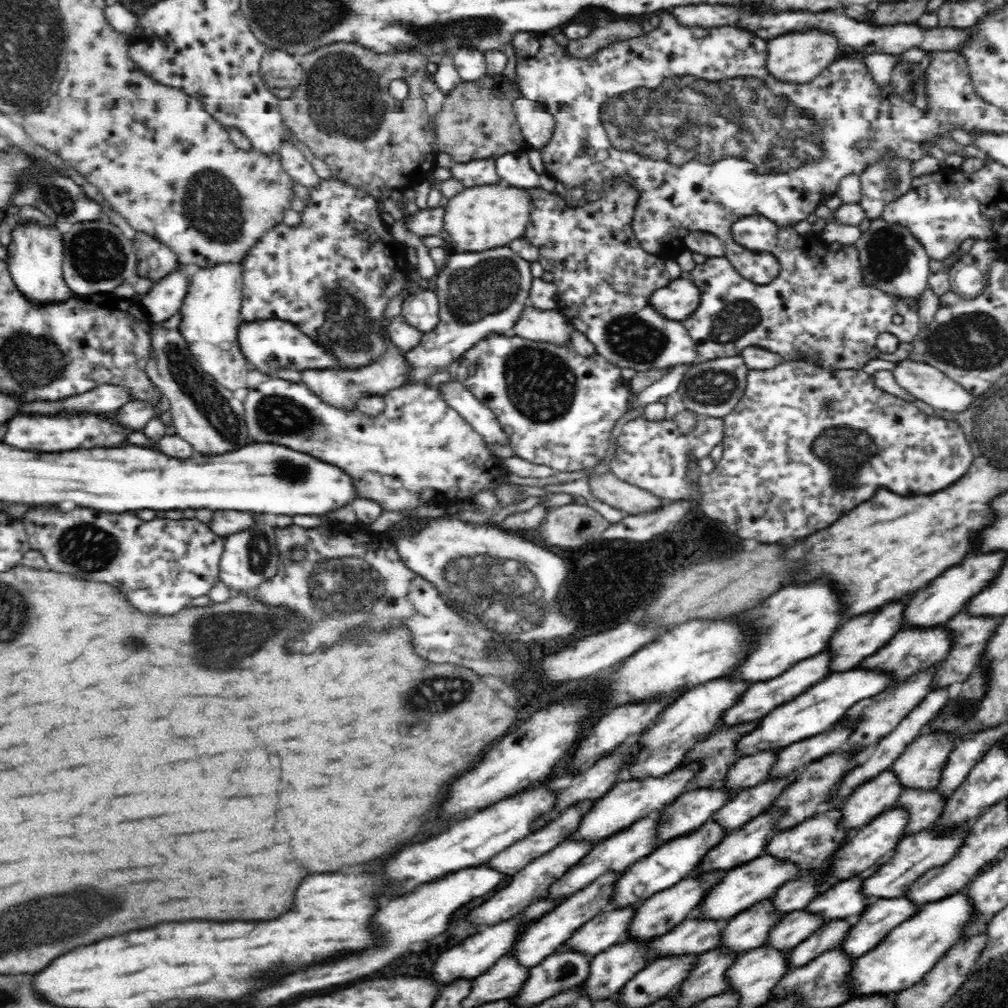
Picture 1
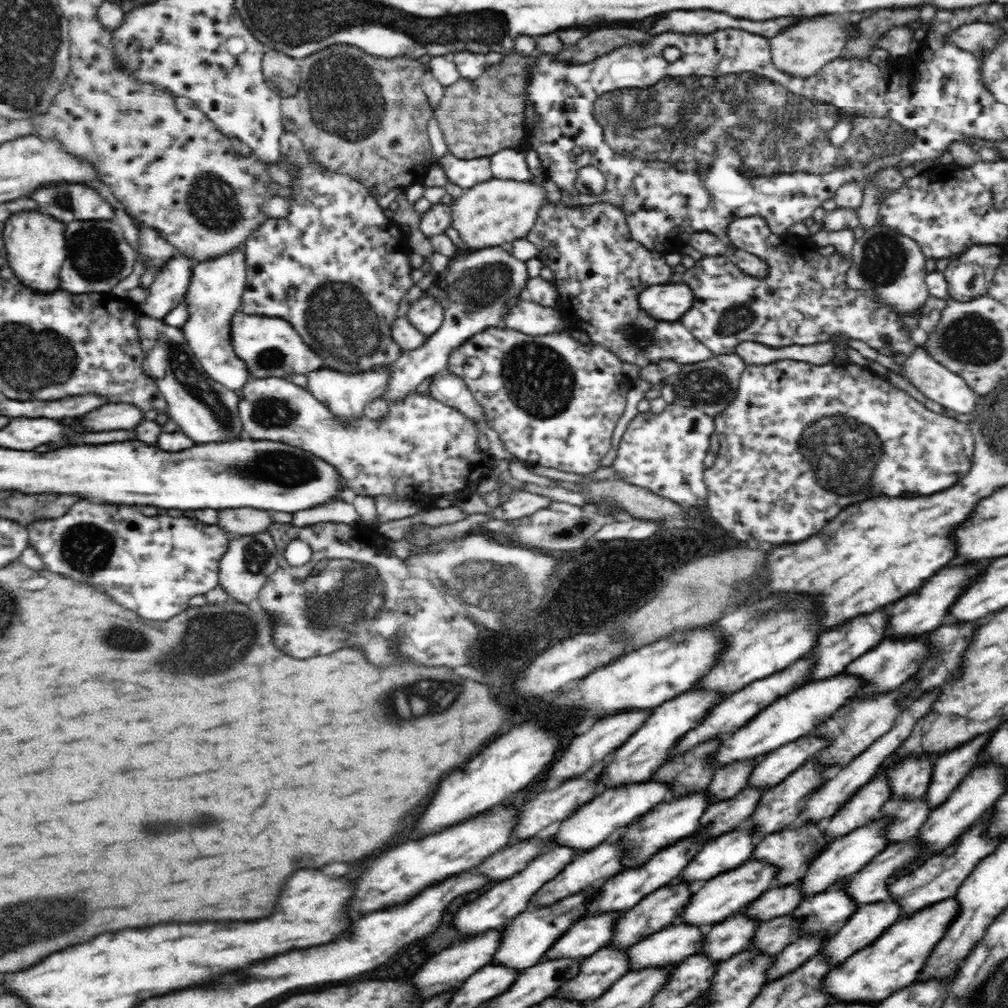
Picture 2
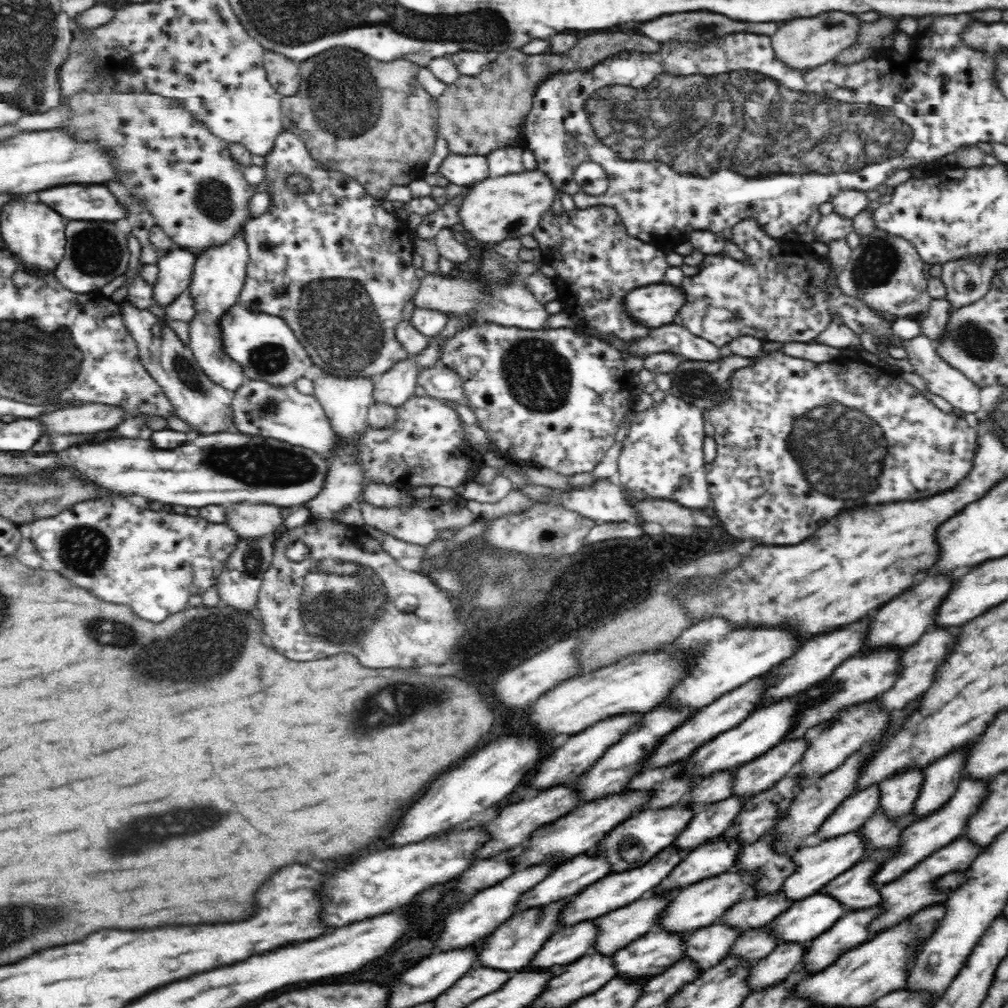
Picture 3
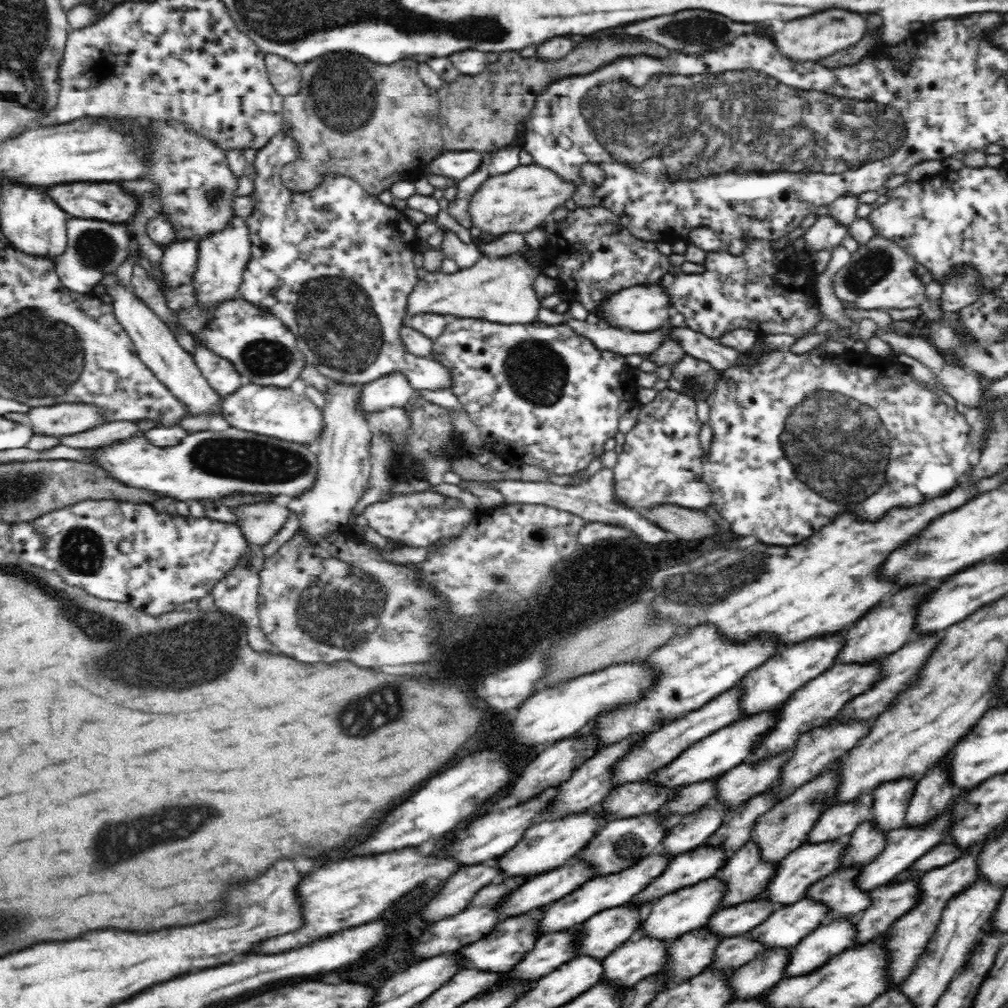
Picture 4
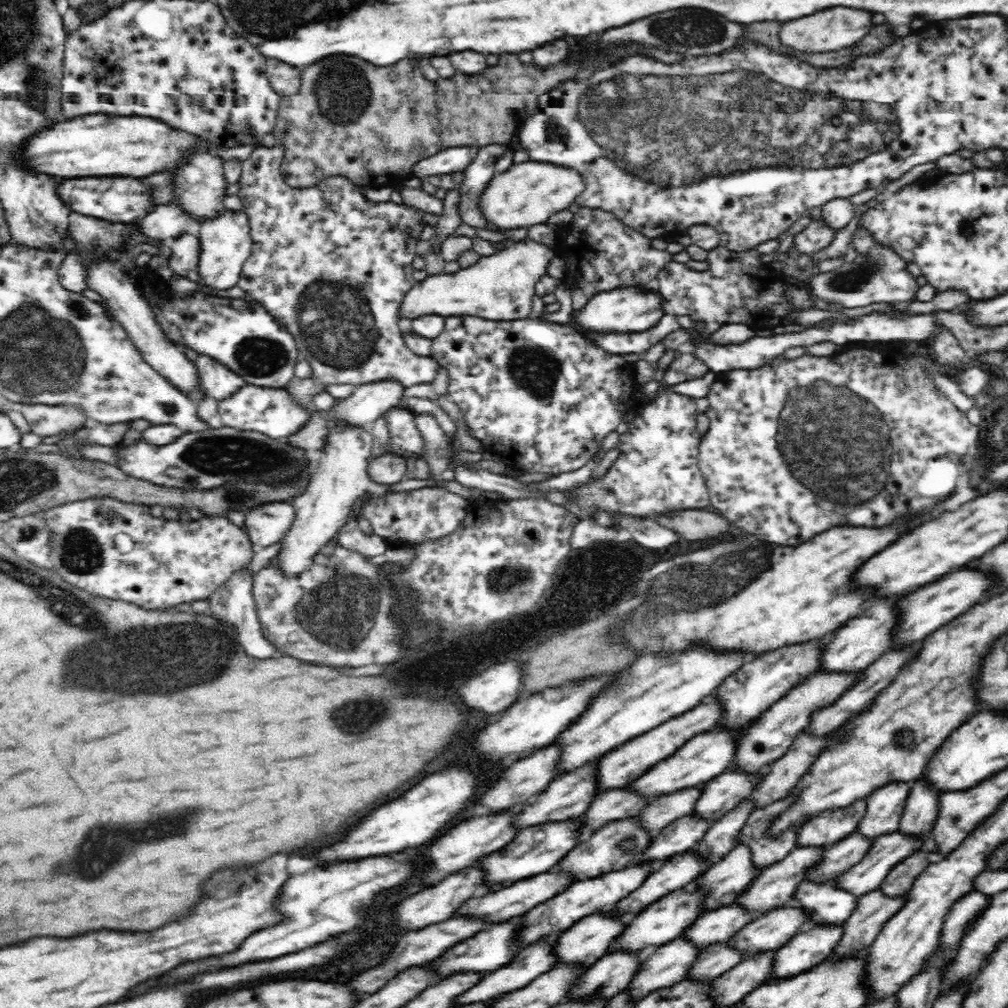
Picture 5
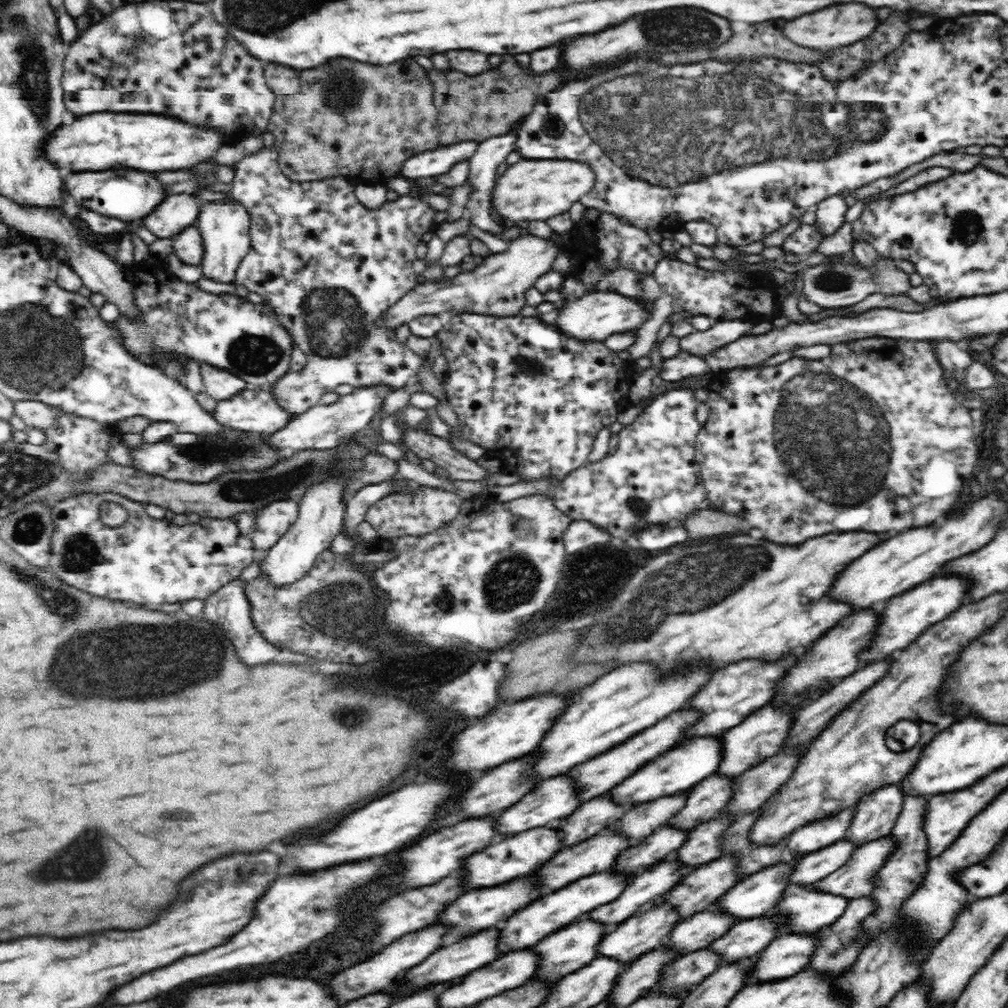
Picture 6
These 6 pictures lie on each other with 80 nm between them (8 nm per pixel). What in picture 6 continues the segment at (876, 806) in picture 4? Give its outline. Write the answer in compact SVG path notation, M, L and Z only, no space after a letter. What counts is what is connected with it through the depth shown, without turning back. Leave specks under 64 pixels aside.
M898 784L886 785L863 796L855 808L846 838L855 846L889 836L896 824L905 799Z

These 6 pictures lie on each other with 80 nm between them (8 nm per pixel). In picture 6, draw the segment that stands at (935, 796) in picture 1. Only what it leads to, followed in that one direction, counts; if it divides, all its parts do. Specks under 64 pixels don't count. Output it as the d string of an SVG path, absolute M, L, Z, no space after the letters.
M844 838L826 848L807 853L793 868L790 881L808 887L823 880L826 875L836 872L854 854L857 847L860 844L855 846L850 839Z

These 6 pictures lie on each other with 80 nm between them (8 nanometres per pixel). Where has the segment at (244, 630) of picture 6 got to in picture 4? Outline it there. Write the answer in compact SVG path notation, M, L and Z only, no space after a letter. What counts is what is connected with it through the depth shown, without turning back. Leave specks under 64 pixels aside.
M246 542L245 554L241 556L240 562L228 574L222 576L222 579L214 585L211 590L215 600L215 610L222 610L236 616L245 624L248 632L248 642L254 650L262 652L262 650L270 650L270 641L260 628L260 619L258 614L258 593L261 581L259 572L262 572L268 565L267 557L263 551L263 545L254 545Z

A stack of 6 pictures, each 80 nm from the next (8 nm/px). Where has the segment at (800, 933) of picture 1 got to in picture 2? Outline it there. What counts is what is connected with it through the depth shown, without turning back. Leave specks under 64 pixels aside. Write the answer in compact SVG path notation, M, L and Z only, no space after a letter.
M792 916L774 917L758 927L753 938L754 946L749 950L775 956L794 944L798 937L799 923Z

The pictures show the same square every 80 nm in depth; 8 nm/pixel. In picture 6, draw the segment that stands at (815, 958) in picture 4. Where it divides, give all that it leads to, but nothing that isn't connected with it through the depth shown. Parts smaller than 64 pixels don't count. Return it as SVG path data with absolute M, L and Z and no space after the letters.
M815 933L784 934L755 959L754 982L774 981L794 976L808 968L812 950L816 948Z

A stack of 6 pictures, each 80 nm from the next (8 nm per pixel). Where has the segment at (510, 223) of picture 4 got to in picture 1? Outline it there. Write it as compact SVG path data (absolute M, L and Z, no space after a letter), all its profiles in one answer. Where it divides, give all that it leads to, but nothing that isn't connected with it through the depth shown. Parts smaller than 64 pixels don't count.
M498 184L466 187L449 198L444 207L442 230L450 236L447 242L449 252L482 252L486 249L509 245L518 236L524 235L526 224L530 223L533 200L525 188L501 188Z

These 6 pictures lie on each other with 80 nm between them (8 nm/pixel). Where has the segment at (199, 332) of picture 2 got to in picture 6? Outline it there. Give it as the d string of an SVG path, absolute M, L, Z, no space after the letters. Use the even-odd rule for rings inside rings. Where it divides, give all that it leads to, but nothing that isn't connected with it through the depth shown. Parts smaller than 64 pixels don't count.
M212 202L201 206L196 226L204 247L200 262L202 276L222 284L235 282L235 272L251 247L250 221L249 212L236 202ZM210 364L200 366L202 386L199 393L206 393L216 401L224 401L233 398L238 392L245 389L246 382L231 372Z

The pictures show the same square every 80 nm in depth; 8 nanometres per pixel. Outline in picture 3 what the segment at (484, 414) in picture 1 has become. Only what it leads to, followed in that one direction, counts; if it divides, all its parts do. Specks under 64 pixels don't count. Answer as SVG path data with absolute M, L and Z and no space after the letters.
M434 365L424 369L417 376L417 384L425 388L427 396L444 402L456 402L470 408L470 403L463 392L461 378L448 367Z

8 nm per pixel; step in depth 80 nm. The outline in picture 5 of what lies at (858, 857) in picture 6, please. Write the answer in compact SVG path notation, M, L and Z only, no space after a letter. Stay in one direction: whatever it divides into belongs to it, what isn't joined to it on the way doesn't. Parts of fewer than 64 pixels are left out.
M899 830L886 835L880 835L873 840L873 845L870 850L866 852L865 857L859 863L854 864L845 873L834 876L836 880L836 887L842 891L848 891L856 897L873 892L875 889L880 888L886 882L887 874L897 864L906 860L909 856L917 853L922 847L928 846L921 836L914 836L913 834L904 834Z

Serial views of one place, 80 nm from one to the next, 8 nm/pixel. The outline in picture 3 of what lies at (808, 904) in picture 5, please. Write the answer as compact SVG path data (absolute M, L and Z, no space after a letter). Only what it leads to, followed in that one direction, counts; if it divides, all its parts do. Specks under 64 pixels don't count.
M893 847L870 852L851 869L834 877L820 893L839 900L847 911L880 905L882 893L874 878L874 872L878 872L878 868L882 868L882 864L890 856L894 856Z

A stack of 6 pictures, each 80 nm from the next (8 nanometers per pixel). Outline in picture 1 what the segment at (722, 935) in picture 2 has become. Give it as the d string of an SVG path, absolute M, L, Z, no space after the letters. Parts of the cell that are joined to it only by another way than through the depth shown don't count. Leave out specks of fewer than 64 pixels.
M770 899L753 904L732 920L725 922L721 948L744 953L768 945L770 931L786 916Z

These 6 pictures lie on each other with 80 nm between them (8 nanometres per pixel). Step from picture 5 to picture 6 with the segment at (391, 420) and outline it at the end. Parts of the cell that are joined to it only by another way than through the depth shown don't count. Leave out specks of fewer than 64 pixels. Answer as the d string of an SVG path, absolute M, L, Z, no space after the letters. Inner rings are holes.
M397 415L396 426L402 430L397 446L404 454L411 450L421 459L434 462L446 478L453 480L471 480L486 482L493 474L478 466L475 460L469 459L465 454L456 452L446 440L438 436L431 436L420 429L413 428L405 422L404 416ZM399 425L405 425L401 427Z

